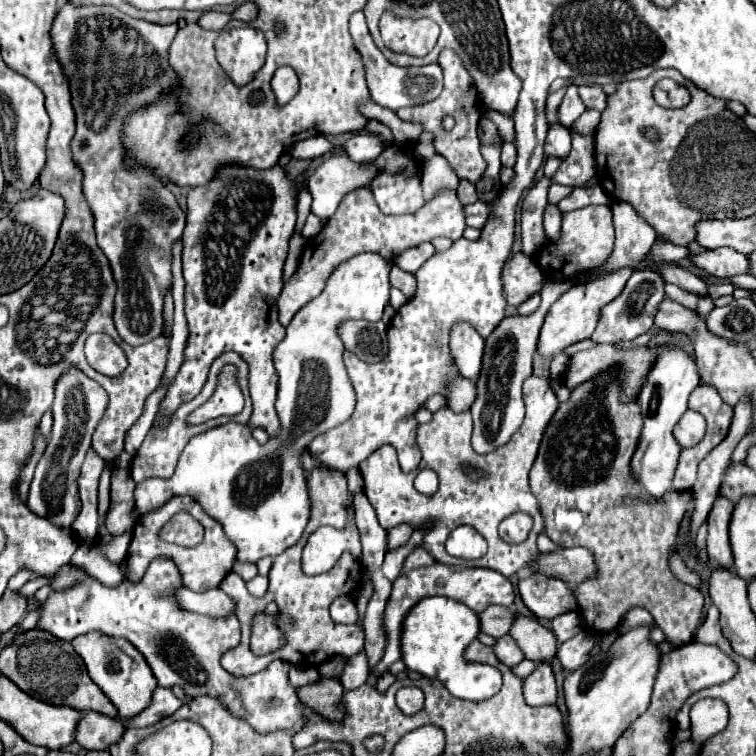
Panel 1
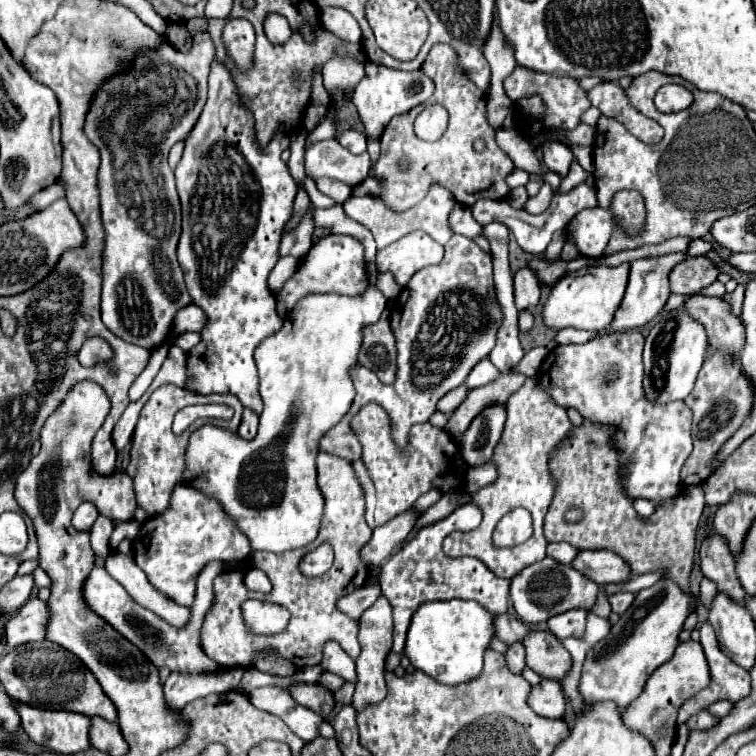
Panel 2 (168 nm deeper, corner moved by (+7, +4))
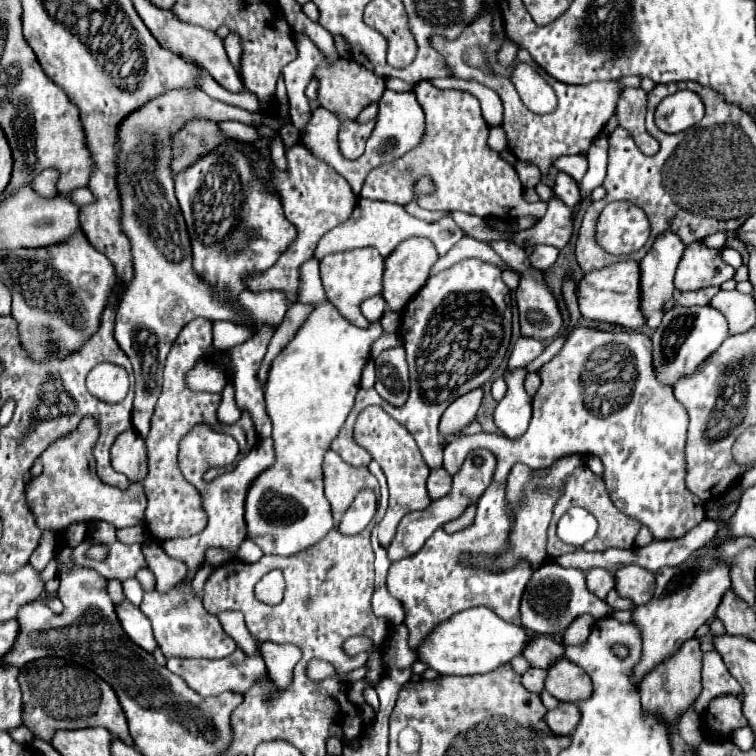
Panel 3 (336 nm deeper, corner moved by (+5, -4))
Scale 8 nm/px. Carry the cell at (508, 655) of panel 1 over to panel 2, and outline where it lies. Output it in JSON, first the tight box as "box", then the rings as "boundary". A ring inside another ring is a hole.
{"box":[505,644,525,674],"boundary":[[[513,644],[509,646],[509,652],[505,654],[507,666],[513,674],[521,674],[525,670],[525,646],[523,644]]]}

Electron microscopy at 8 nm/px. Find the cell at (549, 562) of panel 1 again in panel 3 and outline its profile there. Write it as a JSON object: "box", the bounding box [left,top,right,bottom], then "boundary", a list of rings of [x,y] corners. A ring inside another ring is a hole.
{"box":[615,566,655,606],"boundary":[[[623,566],[615,572],[615,590],[637,606],[651,598],[651,588],[655,588],[655,578],[641,566]]]}

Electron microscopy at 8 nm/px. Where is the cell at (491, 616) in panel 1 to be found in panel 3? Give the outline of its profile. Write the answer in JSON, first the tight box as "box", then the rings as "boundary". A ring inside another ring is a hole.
{"box":[523,636,563,670],"boundary":[[[531,636],[523,648],[523,658],[531,666],[543,670],[561,656],[563,656],[563,646],[557,644],[551,636]]]}

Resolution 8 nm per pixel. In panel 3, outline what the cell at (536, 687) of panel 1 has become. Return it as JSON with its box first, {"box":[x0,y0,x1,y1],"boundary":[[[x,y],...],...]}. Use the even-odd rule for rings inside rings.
{"box":[545,702,579,736],"boundary":[[[559,702],[557,708],[553,708],[545,714],[545,722],[555,734],[569,736],[575,730],[575,724],[579,722],[579,710],[575,708],[575,704]]]}

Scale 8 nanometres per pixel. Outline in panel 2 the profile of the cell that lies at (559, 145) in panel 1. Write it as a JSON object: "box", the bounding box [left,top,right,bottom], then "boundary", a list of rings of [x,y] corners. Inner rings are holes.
{"box":[543,142,573,178],"boundary":[[[551,142],[543,146],[543,162],[551,172],[557,172],[561,178],[565,178],[573,162],[573,154],[565,144]]]}

